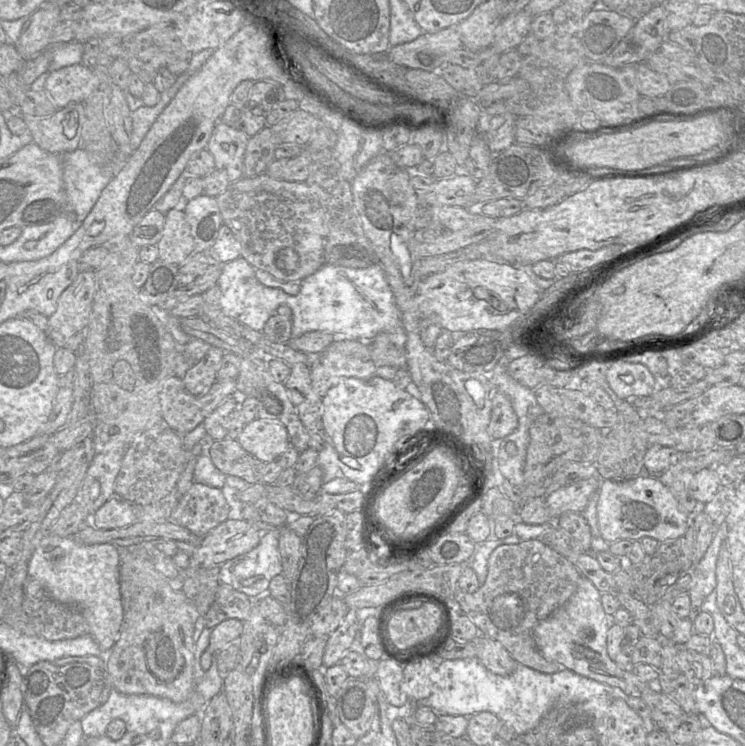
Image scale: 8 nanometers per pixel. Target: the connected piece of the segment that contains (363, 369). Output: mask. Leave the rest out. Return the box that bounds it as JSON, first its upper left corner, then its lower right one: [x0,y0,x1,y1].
[311,339,376,398]

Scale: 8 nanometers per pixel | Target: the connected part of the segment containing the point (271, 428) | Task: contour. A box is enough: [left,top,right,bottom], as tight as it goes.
[237,418,290,463]

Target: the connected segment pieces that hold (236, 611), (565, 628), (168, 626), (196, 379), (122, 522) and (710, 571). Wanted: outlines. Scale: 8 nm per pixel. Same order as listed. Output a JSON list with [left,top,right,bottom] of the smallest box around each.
[[204,584,252,629],[534,576,648,696],[105,545,199,703],[183,346,224,396],[88,496,136,530],[687,522,728,621]]

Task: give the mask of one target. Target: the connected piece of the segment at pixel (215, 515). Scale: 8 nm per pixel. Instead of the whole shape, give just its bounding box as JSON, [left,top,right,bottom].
[168,482,228,537]

